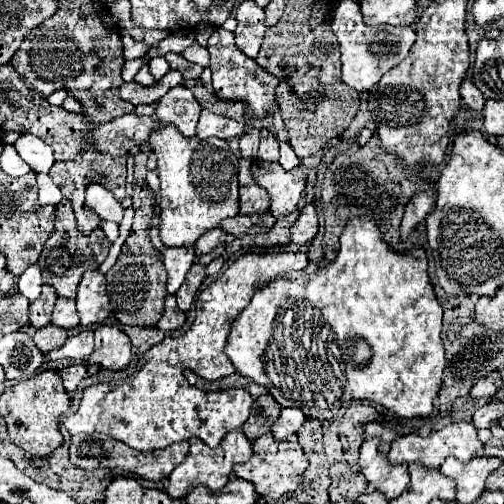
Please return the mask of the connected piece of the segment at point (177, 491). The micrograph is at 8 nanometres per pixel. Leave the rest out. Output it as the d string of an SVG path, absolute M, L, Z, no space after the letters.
M235 429L231 433L225 435L225 439L221 441L221 445L217 449L211 449L209 445L205 445L201 439L193 437L191 441L191 449L185 457L185 461L173 469L173 473L169 475L169 487L167 487L167 495L173 499L183 499L189 491L193 491L197 485L205 485L211 491L219 491L227 485L229 481L229 473L233 469L233 465L237 463L245 463L251 457L251 441L245 437L245 433L241 429Z

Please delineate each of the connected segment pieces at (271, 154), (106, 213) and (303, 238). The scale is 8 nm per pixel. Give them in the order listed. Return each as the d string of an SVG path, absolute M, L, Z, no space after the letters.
M261 129L259 159L263 159L263 161L277 161L279 159L279 139L269 129Z
M89 185L85 193L85 203L99 215L103 221L119 223L123 219L123 207L103 185Z
M309 203L309 205L305 205L301 209L299 219L291 227L291 241L295 245L305 245L305 243L309 243L317 235L317 229L319 229L317 211L315 211L315 205Z

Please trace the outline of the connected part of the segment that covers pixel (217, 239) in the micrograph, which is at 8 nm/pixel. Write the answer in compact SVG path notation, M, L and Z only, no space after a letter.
M221 227L211 229L211 231L207 231L207 233L203 233L203 235L199 237L199 241L195 243L195 253L197 253L197 255L209 253L209 251L213 251L215 247L223 245L223 243L227 241L227 237L229 237L229 235L227 235L225 231L221 231Z

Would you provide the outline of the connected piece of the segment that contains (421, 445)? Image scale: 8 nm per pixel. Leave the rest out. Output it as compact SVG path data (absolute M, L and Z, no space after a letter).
M453 423L453 425L447 425L427 437L419 437L415 433L411 435L403 435L399 439L395 439L391 443L391 449L389 449L389 463L391 465L411 465L411 463L421 463L423 467L429 467L429 469L437 469L445 457L455 457L459 461L469 461L473 457L479 457L483 455L483 443L479 441L477 437L477 429L471 425L471 423Z

